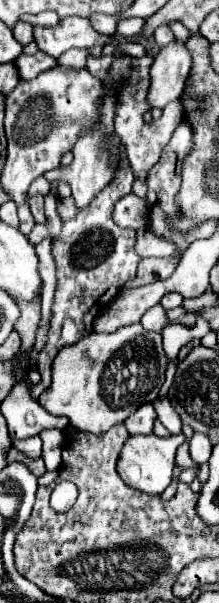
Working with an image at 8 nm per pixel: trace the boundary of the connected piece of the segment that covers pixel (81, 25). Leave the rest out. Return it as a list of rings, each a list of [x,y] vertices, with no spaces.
[[[79,16],[63,18],[63,20],[59,20],[57,26],[51,26],[51,28],[35,26],[33,34],[35,34],[35,42],[37,42],[39,50],[53,58],[59,58],[69,48],[89,50],[95,46],[105,48],[105,44],[113,44],[117,50],[121,50],[123,54],[129,54],[129,56],[145,54],[145,46],[141,42],[99,34],[97,30],[93,30],[93,26],[89,24],[87,18],[79,18]]]

